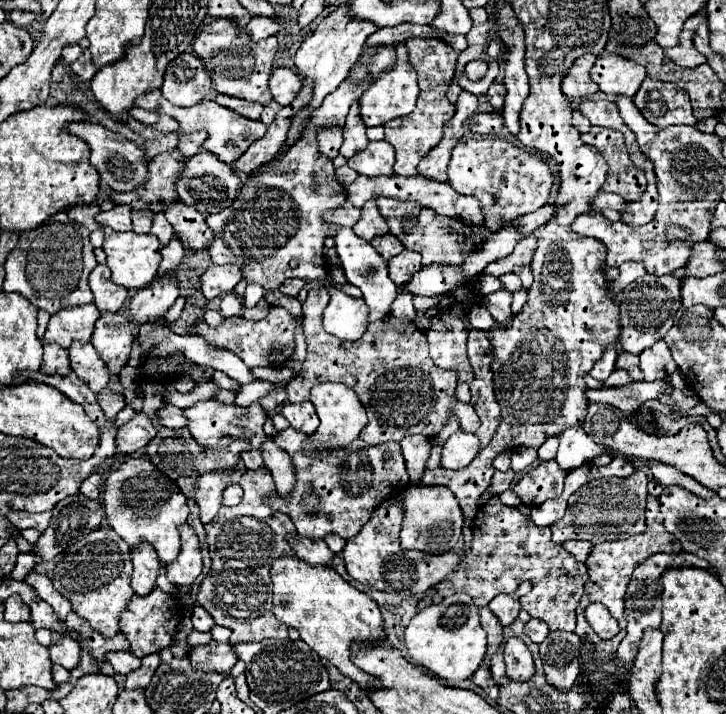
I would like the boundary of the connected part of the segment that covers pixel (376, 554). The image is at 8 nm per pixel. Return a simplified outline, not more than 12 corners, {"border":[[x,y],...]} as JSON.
{"border":[[380,506],[346,542],[350,578],[420,594],[464,556],[398,542],[402,506]]}

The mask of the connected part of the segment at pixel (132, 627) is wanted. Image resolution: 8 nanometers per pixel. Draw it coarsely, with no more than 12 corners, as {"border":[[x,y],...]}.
{"border":[[154,588],[132,596],[120,632],[138,658],[170,646],[178,598]]}

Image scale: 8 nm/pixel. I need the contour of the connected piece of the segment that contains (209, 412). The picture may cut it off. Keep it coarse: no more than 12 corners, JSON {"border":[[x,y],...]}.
{"border":[[196,402],[184,408],[192,438],[206,448],[262,434],[268,412]]}

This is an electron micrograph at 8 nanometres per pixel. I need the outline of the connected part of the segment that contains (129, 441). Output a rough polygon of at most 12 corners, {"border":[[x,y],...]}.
{"border":[[138,412],[116,434],[116,454],[94,472],[110,470],[118,454],[140,452],[154,436],[154,422]]}

